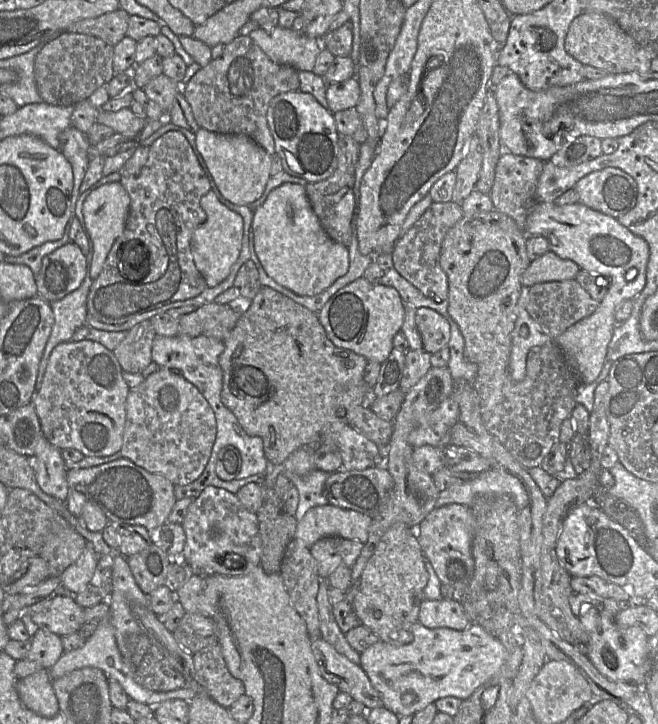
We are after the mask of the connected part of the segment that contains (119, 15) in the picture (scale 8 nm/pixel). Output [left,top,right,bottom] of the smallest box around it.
[66,8,129,47]

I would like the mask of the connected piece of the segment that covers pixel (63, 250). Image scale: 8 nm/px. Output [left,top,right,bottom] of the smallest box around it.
[34,242,87,303]

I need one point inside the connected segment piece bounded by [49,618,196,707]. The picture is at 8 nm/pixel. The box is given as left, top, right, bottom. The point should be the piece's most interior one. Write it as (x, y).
(101, 651)

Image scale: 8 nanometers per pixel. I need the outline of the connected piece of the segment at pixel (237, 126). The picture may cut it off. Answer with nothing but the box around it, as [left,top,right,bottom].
[177,35,300,156]

